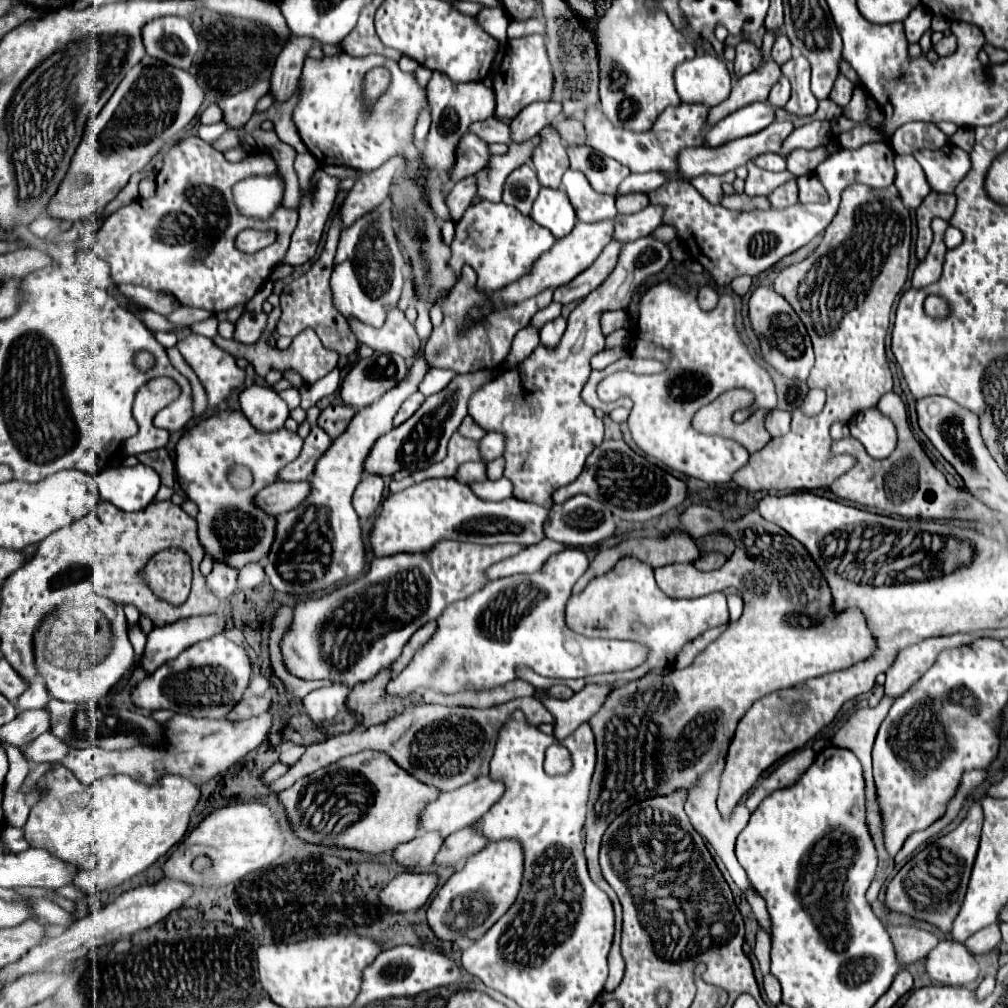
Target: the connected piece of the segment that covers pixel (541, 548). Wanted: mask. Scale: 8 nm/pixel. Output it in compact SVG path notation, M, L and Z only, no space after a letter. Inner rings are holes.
M543 539L541 543L529 545L523 551L519 551L517 555L511 555L511 557L491 565L485 571L485 577L489 581L493 581L493 579L499 579L499 577L509 577L513 573L531 573L531 571L535 571L535 565L543 563L549 555L559 553L563 549L565 549L563 543L557 543L557 541L551 541L551 539Z

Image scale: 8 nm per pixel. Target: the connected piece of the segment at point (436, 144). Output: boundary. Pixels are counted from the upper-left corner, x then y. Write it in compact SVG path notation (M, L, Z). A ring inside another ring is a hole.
M435 71L427 83L427 99L431 103L431 131L423 147L423 163L431 167L443 181L449 183L449 171L455 163L455 147L459 139L467 133L467 127L473 121L481 121L495 115L495 93L485 83L453 83L443 73Z

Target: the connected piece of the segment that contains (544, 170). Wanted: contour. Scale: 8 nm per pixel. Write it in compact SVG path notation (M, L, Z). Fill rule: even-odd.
M545 127L541 133L541 143L533 149L531 161L535 165L539 183L543 187L557 189L561 185L563 173L569 169L569 157L567 157L567 145L563 143L557 129Z

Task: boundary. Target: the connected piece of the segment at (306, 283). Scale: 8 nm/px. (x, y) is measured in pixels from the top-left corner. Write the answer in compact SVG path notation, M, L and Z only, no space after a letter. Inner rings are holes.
M337 211L333 217L333 223L329 227L327 243L325 243L319 259L311 265L311 269L305 275L299 275L299 279L293 279L291 283L287 283L281 293L281 319L277 323L277 333L285 335L285 337L295 337L303 329L311 327L319 335L319 339L323 341L325 347L335 349L337 353L343 353L343 355L351 355L357 351L357 339L355 339L353 331L349 329L347 319L343 319L343 315L339 315L339 311L335 311L333 293L331 293L331 285L329 285L339 233L341 233L341 217Z

